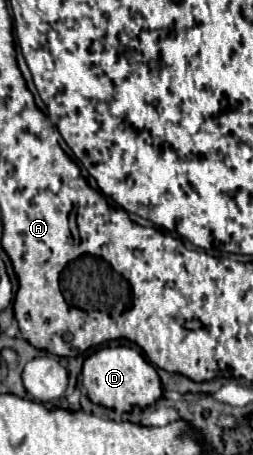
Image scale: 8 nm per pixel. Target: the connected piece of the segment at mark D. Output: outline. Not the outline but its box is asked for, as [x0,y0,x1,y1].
[81,345,163,411]

